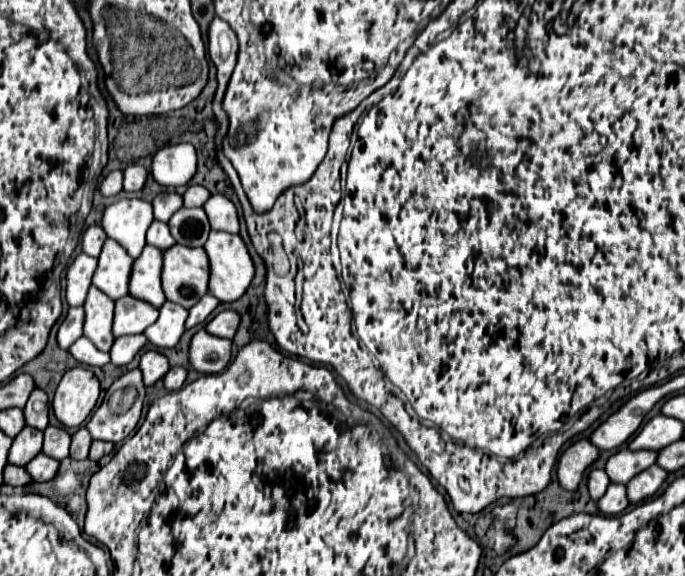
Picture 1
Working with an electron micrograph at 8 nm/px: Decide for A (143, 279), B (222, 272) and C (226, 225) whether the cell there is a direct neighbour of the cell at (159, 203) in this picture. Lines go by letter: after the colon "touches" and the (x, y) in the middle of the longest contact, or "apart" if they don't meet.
A: apart
B: apart
C: apart

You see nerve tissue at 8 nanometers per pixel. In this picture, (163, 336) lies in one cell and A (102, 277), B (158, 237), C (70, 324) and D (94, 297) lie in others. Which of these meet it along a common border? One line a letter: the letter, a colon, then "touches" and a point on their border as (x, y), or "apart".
A: apart
B: apart
C: apart
D: apart

